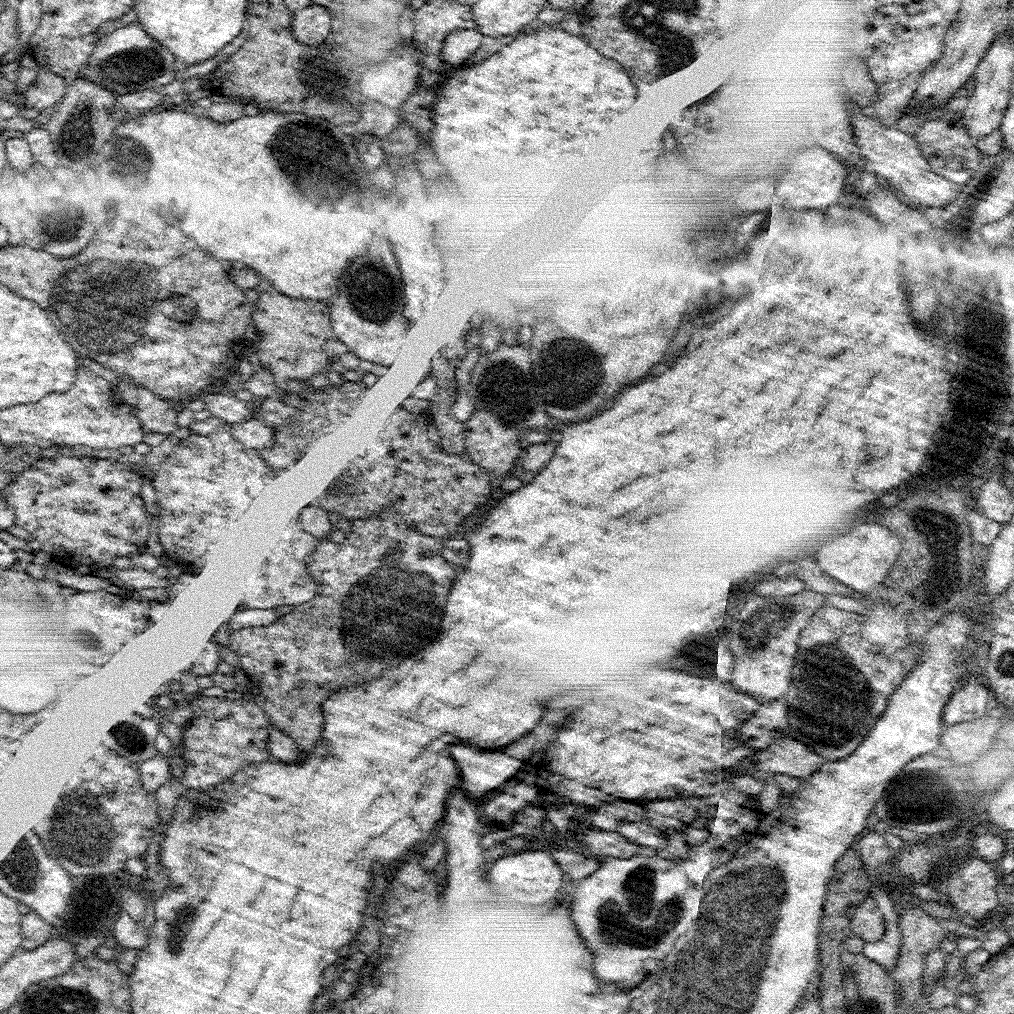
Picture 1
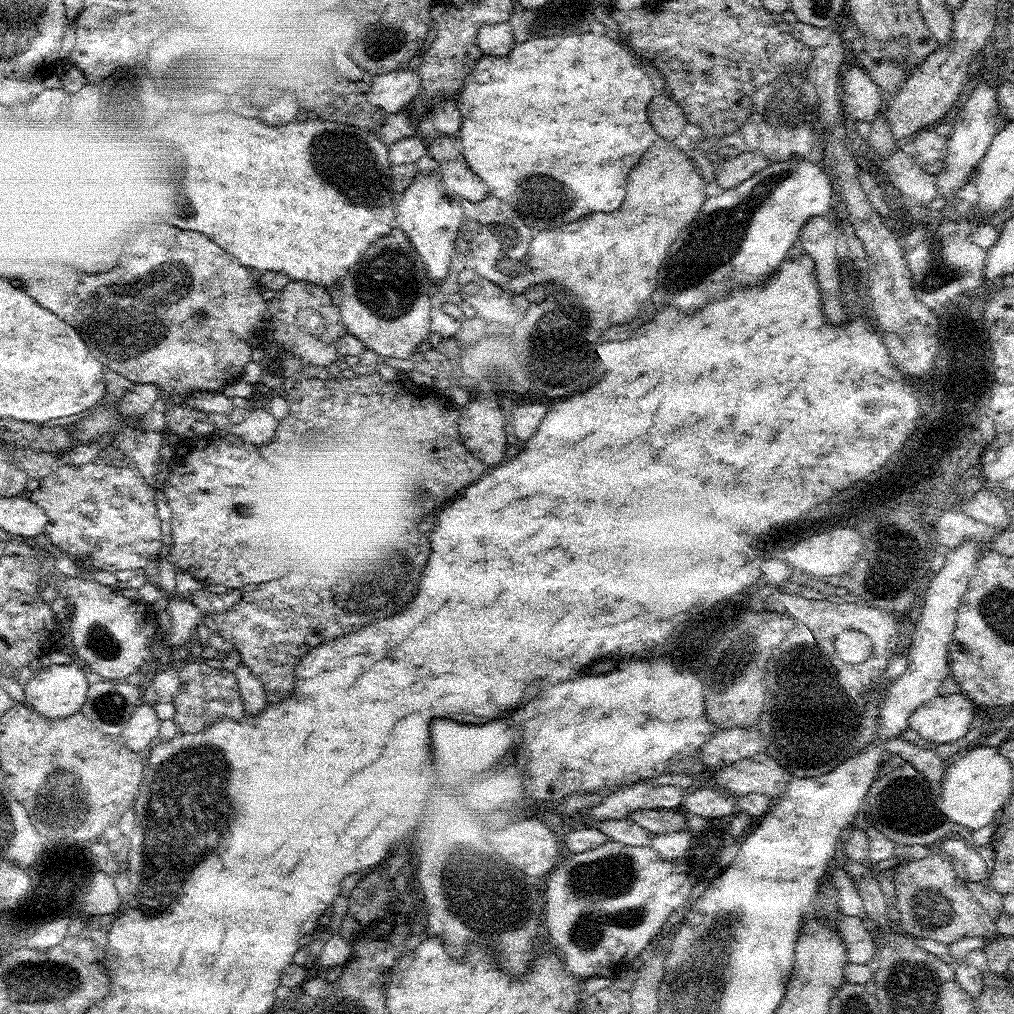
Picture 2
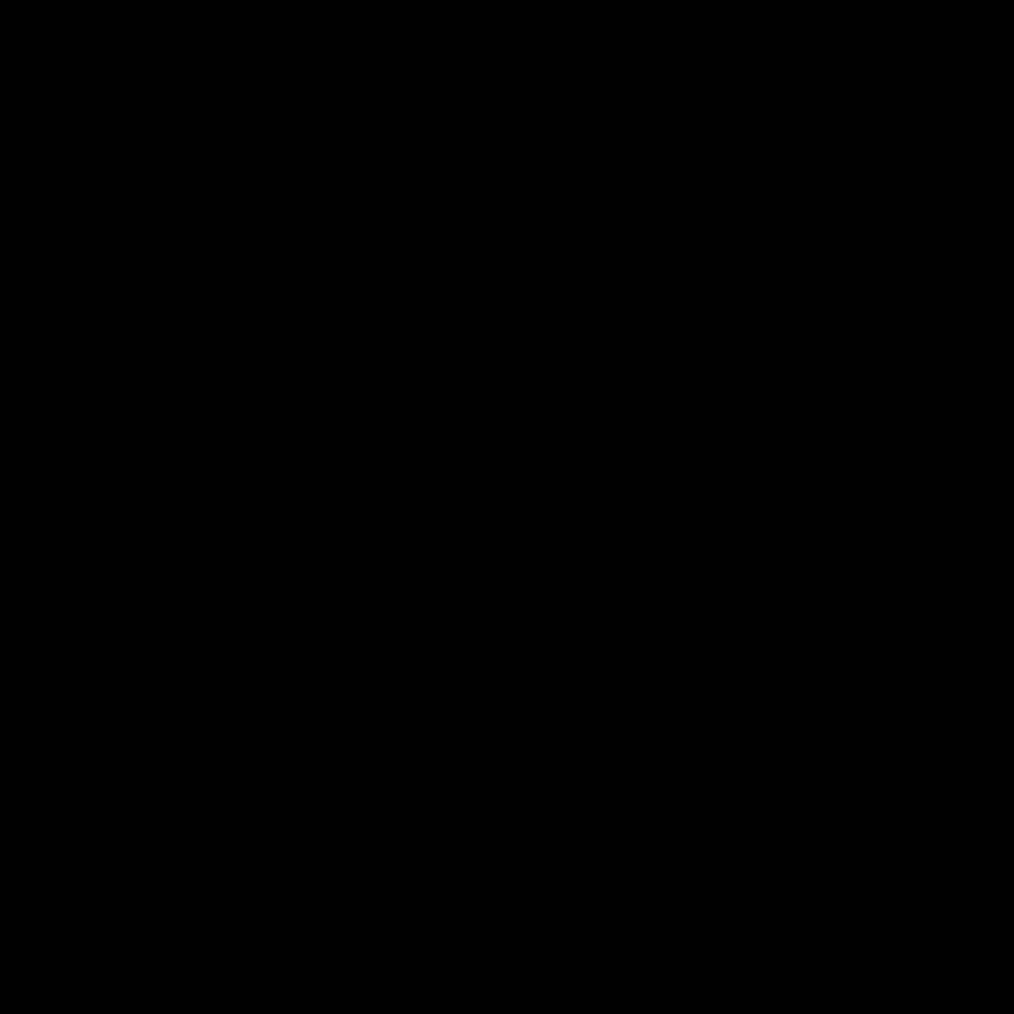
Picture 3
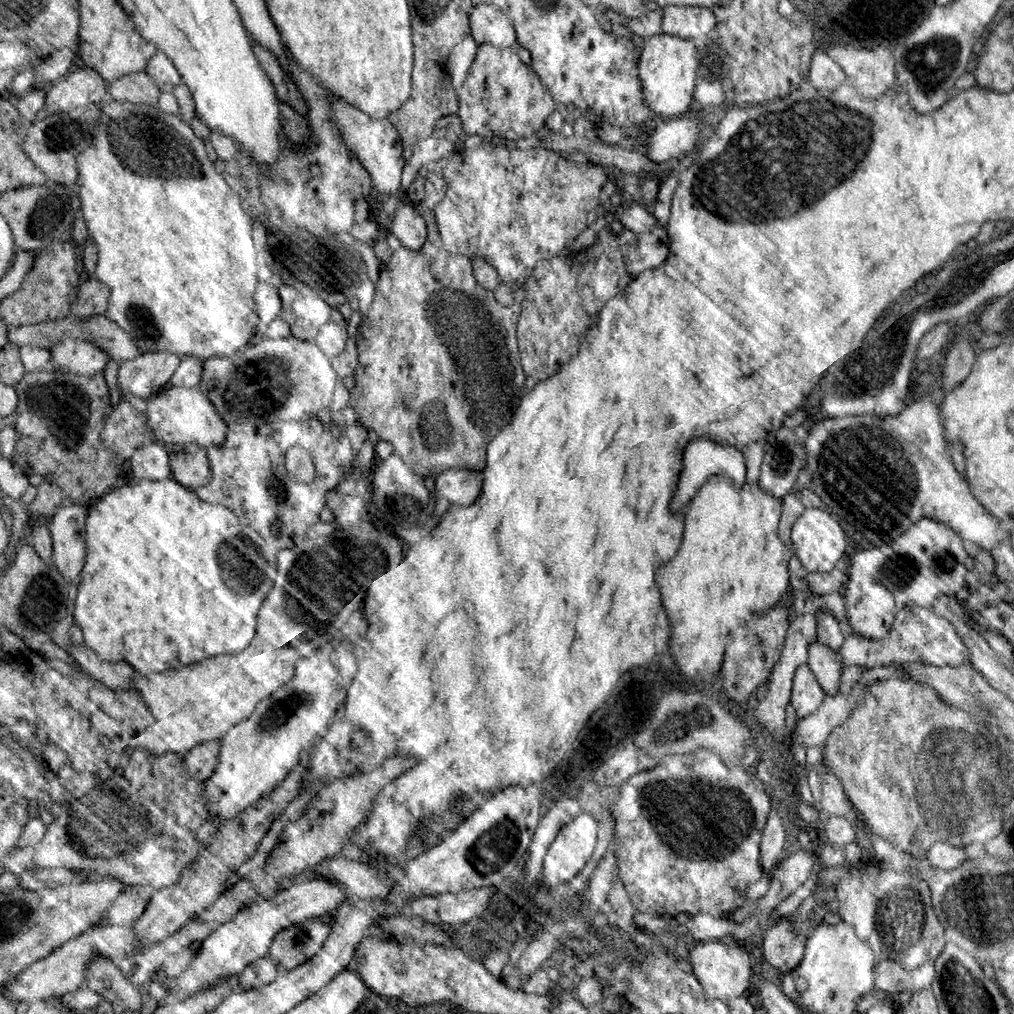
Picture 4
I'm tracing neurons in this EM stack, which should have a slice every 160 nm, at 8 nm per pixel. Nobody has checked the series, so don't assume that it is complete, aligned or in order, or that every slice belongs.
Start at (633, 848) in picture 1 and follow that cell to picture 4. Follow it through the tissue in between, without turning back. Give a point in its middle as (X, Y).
(826, 665)

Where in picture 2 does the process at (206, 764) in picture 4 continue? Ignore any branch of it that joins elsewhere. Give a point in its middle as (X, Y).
(730, 174)

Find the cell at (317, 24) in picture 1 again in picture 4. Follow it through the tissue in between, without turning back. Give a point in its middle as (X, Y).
(71, 356)

